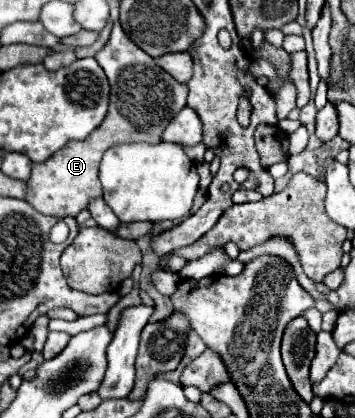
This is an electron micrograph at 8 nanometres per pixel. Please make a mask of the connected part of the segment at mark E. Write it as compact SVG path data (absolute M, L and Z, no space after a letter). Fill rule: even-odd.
M118 20L112 26L110 40L96 54L96 60L104 68L110 82L108 114L100 128L96 128L88 138L78 142L74 140L72 144L60 148L60 152L56 152L56 156L48 158L46 162L32 164L32 176L26 182L26 200L40 214L64 218L76 216L78 212L88 208L88 202L92 198L102 196L98 180L98 164L102 154L116 144L160 142L160 136L164 128L170 124L172 114L180 112L186 106L186 84L176 82L168 72L156 66L154 58L150 58L144 50L136 48L136 44L132 44L132 40L126 36Z

